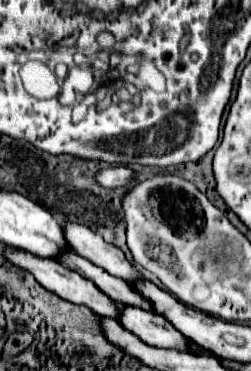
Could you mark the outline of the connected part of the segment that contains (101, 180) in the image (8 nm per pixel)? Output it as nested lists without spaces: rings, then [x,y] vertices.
[[[105,168],[95,174],[95,182],[101,184],[103,188],[117,188],[129,184],[133,178],[133,172],[129,168]]]

